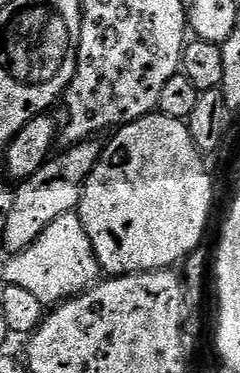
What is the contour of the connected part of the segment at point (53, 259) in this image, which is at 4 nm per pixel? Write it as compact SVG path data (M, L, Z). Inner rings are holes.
M77 213L65 214L61 220L48 224L46 231L34 242L30 256L26 270L19 272L17 281L24 284L28 292L42 302L43 307L50 308L64 302L99 281L100 267L94 255L92 240L88 240L88 232L84 232L84 224Z

